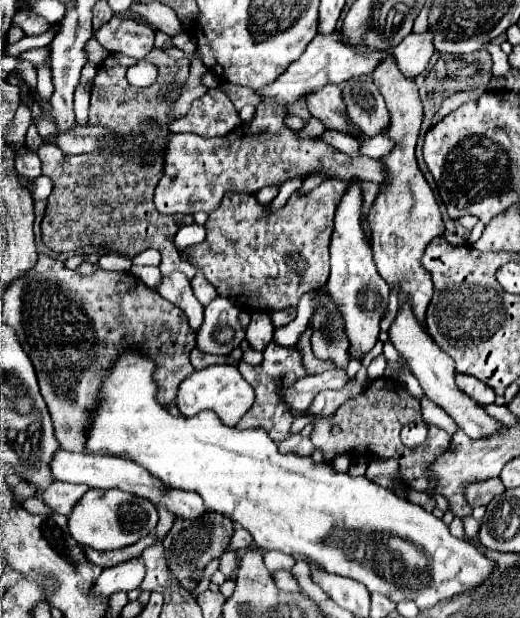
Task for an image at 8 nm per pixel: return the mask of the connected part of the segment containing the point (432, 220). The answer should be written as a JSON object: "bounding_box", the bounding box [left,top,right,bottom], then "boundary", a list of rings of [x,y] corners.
{"bounding_box":[367,55,445,321],"boundary":[[[389,55],[373,71],[373,81],[379,87],[381,95],[385,97],[385,103],[391,115],[391,123],[387,125],[387,131],[383,131],[383,135],[395,143],[393,149],[379,159],[385,167],[385,181],[379,183],[379,195],[375,197],[375,203],[371,205],[371,211],[367,215],[375,265],[379,275],[389,285],[393,281],[403,281],[399,299],[409,297],[417,319],[423,321],[425,309],[433,295],[433,283],[431,283],[431,273],[421,265],[421,257],[423,257],[423,251],[427,249],[427,243],[443,235],[445,231],[435,195],[429,183],[425,181],[415,159],[415,145],[417,145],[419,127],[423,121],[423,105],[421,105],[415,81],[403,79],[403,73],[399,71],[399,67],[395,67],[393,55]]]}

